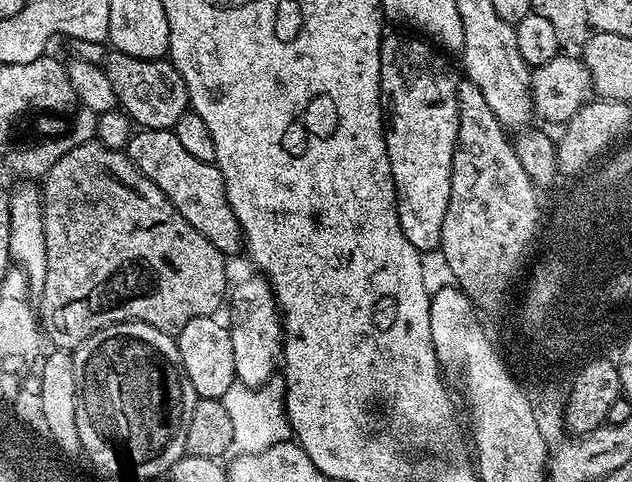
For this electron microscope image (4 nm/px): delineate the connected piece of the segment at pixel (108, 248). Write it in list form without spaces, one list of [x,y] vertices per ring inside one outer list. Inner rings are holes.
[[[96,140],[88,142],[87,144],[79,144],[79,148],[71,148],[71,152],[67,152],[67,156],[60,158],[58,162],[55,163],[55,168],[51,168],[45,173],[43,179],[43,189],[41,193],[41,206],[42,206],[42,216],[43,216],[43,235],[46,236],[46,250],[47,250],[47,276],[44,281],[43,288],[39,293],[39,299],[41,299],[41,306],[39,304],[39,321],[41,324],[41,329],[43,331],[44,337],[49,338],[54,343],[52,344],[58,350],[74,351],[80,346],[84,338],[89,338],[93,335],[96,330],[102,330],[105,326],[111,326],[115,322],[146,322],[151,324],[151,328],[159,328],[159,332],[167,332],[168,334],[176,335],[183,328],[183,324],[189,323],[190,320],[195,320],[196,318],[208,318],[210,316],[216,315],[217,309],[221,306],[221,301],[226,301],[227,298],[227,286],[225,290],[225,262],[227,262],[226,255],[219,253],[215,248],[215,244],[211,244],[211,240],[204,238],[199,231],[195,228],[191,228],[191,224],[187,224],[187,220],[183,220],[181,213],[175,208],[175,204],[171,204],[171,200],[167,200],[167,196],[163,196],[163,192],[159,187],[156,186],[151,180],[147,180],[147,176],[143,176],[143,172],[139,172],[139,168],[134,164],[129,158],[128,153],[125,150],[112,150],[107,148],[101,142]]]

